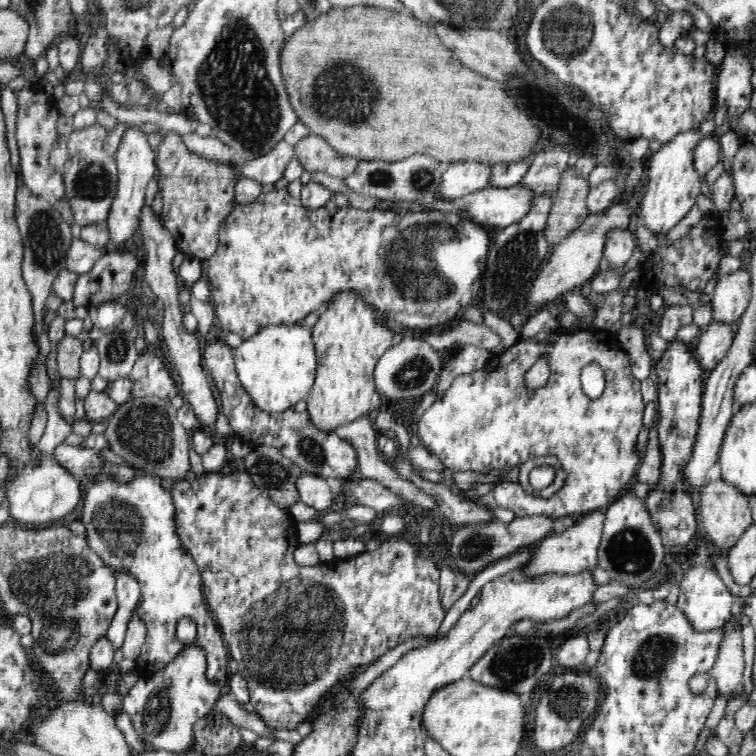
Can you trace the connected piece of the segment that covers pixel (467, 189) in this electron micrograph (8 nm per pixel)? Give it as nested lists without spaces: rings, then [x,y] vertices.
[[[462,161],[445,165],[438,192],[443,199],[452,200],[468,193],[492,188],[492,165]]]

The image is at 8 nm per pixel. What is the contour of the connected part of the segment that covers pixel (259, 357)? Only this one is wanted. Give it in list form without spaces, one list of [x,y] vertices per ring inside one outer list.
[[[303,323],[270,325],[262,328],[258,331],[257,335],[251,336],[249,339],[243,339],[242,343],[238,347],[232,348],[232,352],[233,357],[235,358],[235,369],[242,387],[246,390],[246,393],[251,396],[251,400],[254,401],[256,407],[260,408],[262,411],[268,413],[282,413],[286,410],[293,409],[297,402],[306,398],[306,395],[309,394],[312,386],[315,384],[318,357],[315,351],[315,344],[313,343],[313,330],[304,327]]]

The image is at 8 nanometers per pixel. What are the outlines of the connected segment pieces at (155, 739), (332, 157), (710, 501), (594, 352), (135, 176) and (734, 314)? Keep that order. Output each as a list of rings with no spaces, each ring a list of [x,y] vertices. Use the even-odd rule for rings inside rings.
[[[194,642],[185,644],[185,650],[182,656],[178,656],[170,664],[166,664],[162,670],[152,672],[148,677],[139,678],[129,689],[129,693],[122,695],[123,710],[126,711],[131,718],[135,731],[141,741],[145,743],[146,748],[153,751],[164,750],[166,752],[174,752],[182,754],[194,745],[192,726],[198,718],[204,718],[213,711],[213,704],[225,689],[224,684],[210,683],[206,676],[206,653]]]
[[[308,134],[295,144],[296,157],[300,159],[304,170],[324,172],[328,176],[345,180],[359,163],[359,159],[338,153],[326,138]]]
[[[722,478],[716,481],[708,480],[708,483],[701,488],[698,516],[702,517],[705,534],[724,556],[730,548],[734,547],[734,544],[737,544],[746,528],[754,523],[749,504],[748,496]]]
[[[615,329],[608,330],[608,336],[606,336],[606,330],[598,330],[598,334],[596,334],[596,332],[578,332],[577,330],[574,330],[574,334],[566,334],[566,332],[560,330],[560,332],[554,332],[554,334],[538,332],[535,336],[532,336],[532,338],[522,338],[520,344],[513,344],[502,352],[502,354],[490,356],[486,364],[484,364],[481,369],[476,370],[476,372],[455,377],[450,388],[446,389],[444,394],[442,394],[442,398],[436,400],[434,404],[420,416],[420,420],[418,420],[415,428],[417,429],[417,436],[420,438],[421,445],[424,445],[428,451],[434,453],[434,455],[441,460],[444,468],[449,468],[453,472],[468,472],[468,470],[470,470],[470,472],[480,472],[480,474],[490,474],[490,472],[494,472],[494,470],[502,470],[502,472],[504,472],[502,478],[496,478],[496,486],[492,488],[492,492],[488,492],[488,494],[484,494],[484,496],[478,498],[478,504],[484,504],[486,507],[497,508],[499,510],[507,508],[508,510],[512,510],[517,518],[530,517],[533,515],[558,518],[567,515],[574,516],[575,513],[586,514],[591,511],[606,510],[613,502],[621,498],[624,494],[622,490],[624,490],[630,482],[636,482],[636,466],[639,466],[638,464],[640,464],[640,460],[642,460],[636,446],[638,446],[638,435],[642,428],[644,411],[645,405],[642,399],[641,382],[640,380],[636,380],[632,375],[630,359],[626,351],[621,347]],[[542,354],[548,354],[549,379],[544,388],[529,389],[527,388],[526,375],[533,371],[532,366],[534,366],[534,362],[538,362]],[[590,362],[598,364],[605,375],[605,390],[598,399],[590,399],[583,392],[583,387],[581,386],[582,368],[588,366]],[[540,456],[552,456],[556,458],[556,463],[559,463],[562,470],[566,472],[566,484],[564,484],[554,496],[550,496],[550,498],[546,498],[546,500],[544,500],[544,498],[538,498],[538,496],[528,496],[528,494],[522,490],[522,486],[520,486],[518,482],[508,482],[508,478],[506,478],[506,472],[510,472],[512,468],[516,468],[516,466],[528,462],[530,458]]]
[[[139,125],[128,126],[124,136],[122,136],[122,142],[118,146],[116,156],[117,191],[105,220],[107,232],[109,232],[110,246],[122,244],[132,237],[137,237],[136,232],[138,231],[136,231],[136,228],[139,228],[140,225],[142,206],[145,204],[145,192],[148,183],[157,175],[156,155],[152,151],[147,138],[148,134],[141,131]]]
[[[738,269],[733,273],[720,276],[710,301],[714,322],[732,326],[736,324],[736,328],[750,304],[751,296],[749,272]]]

